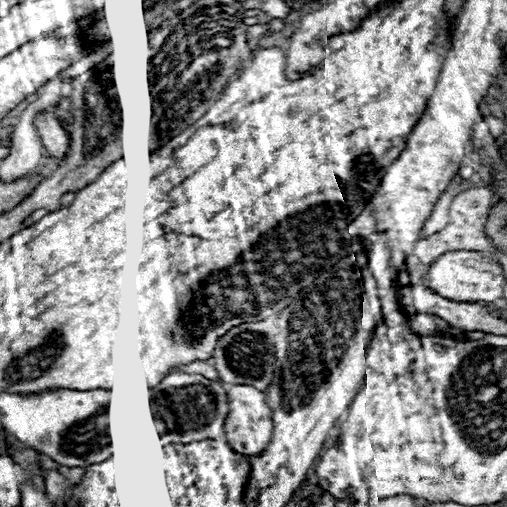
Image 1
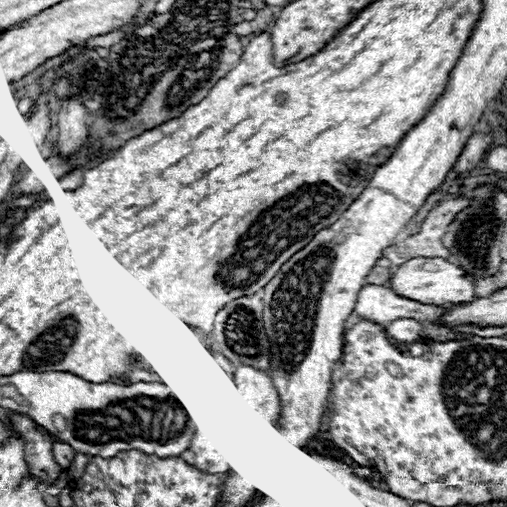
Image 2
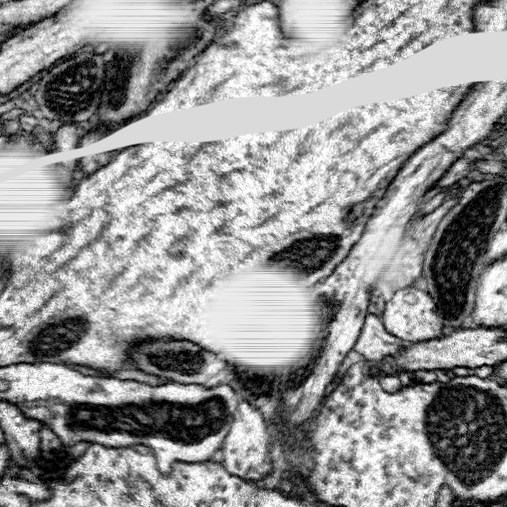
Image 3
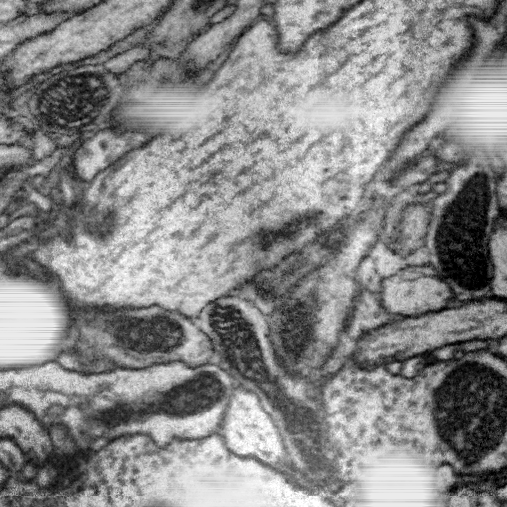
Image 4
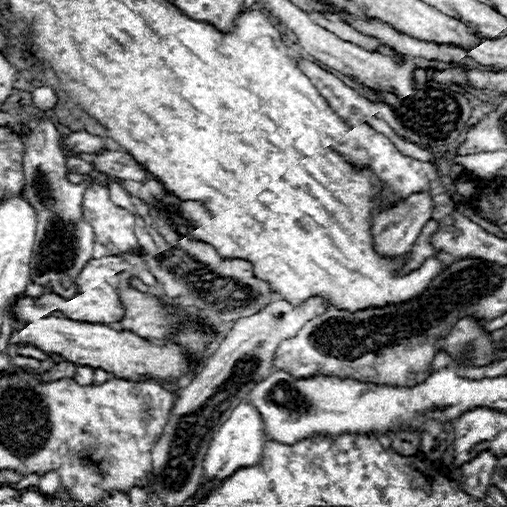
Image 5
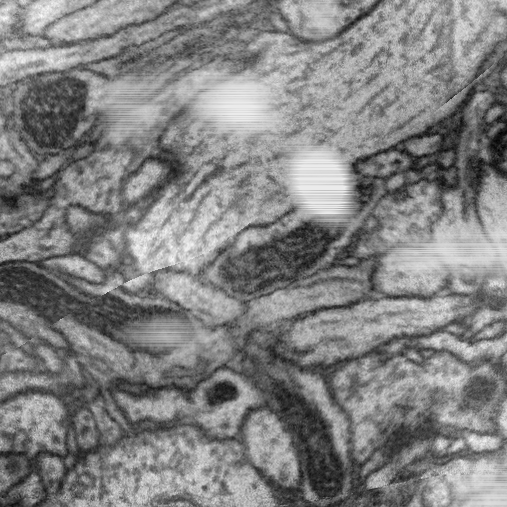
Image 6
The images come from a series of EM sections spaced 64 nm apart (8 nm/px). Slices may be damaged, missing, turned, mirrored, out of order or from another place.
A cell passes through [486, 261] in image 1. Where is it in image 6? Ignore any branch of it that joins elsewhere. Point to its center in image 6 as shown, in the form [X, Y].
[412, 270]

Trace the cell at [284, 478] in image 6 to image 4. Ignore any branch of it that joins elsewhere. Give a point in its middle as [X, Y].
[247, 430]

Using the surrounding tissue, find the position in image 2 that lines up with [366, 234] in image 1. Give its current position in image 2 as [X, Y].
[343, 236]

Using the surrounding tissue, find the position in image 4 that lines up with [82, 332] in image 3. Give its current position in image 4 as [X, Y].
[78, 326]

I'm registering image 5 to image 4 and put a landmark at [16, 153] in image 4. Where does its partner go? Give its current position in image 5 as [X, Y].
[478, 162]

